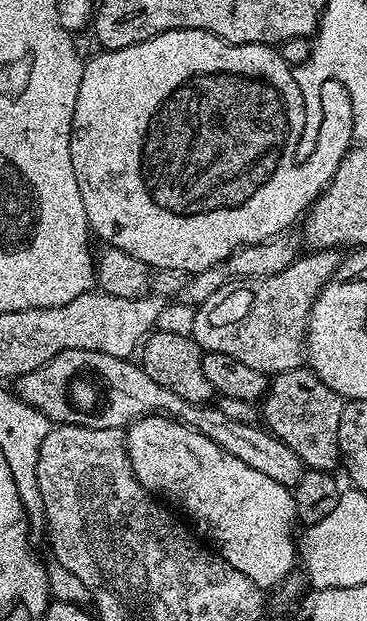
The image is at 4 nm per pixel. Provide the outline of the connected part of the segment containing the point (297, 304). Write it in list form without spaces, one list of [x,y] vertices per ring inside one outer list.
[[[340,250],[313,251],[309,255],[302,254],[287,269],[262,279],[232,279],[224,283],[207,301],[203,301],[195,309],[195,329],[192,337],[201,347],[202,352],[214,351],[227,353],[227,357],[235,357],[235,361],[243,361],[243,365],[251,365],[251,369],[259,369],[270,377],[280,371],[294,371],[302,366],[307,355],[307,332],[309,314],[319,297],[319,293],[327,285],[329,278],[337,272],[343,255]]]

